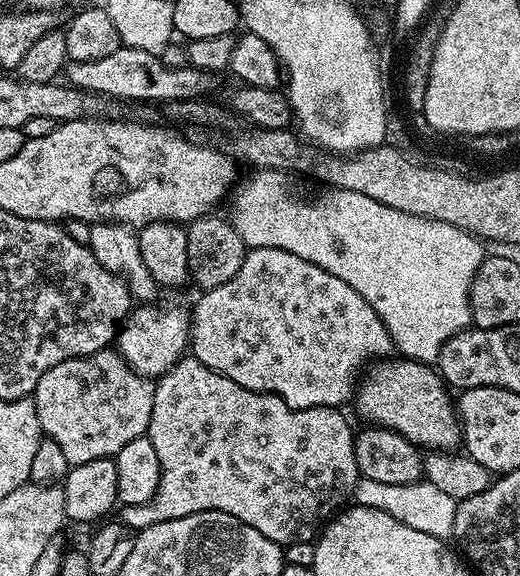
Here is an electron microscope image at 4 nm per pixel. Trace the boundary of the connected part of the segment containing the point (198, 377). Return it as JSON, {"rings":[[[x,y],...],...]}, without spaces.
{"rings":[[[183,357],[155,383],[155,401],[151,409],[147,438],[151,441],[151,445],[155,445],[155,453],[159,456],[159,469],[161,470],[159,489],[155,493],[155,497],[151,497],[151,501],[147,501],[143,505],[122,506],[120,508],[121,515],[119,515],[120,522],[134,532],[139,532],[151,525],[159,525],[159,521],[175,521],[175,517],[187,517],[191,513],[218,511],[227,513],[231,517],[239,517],[239,521],[243,521],[243,525],[251,525],[251,529],[259,529],[259,533],[263,533],[263,537],[282,545],[316,540],[330,516],[350,502],[359,478],[355,465],[355,449],[353,448],[355,431],[354,428],[349,428],[348,421],[341,414],[342,412],[336,407],[312,407],[297,411],[291,405],[287,405],[287,401],[283,401],[278,395],[243,389],[243,385],[235,385],[235,381],[231,381],[231,377],[220,375],[219,372],[204,367],[198,359]]]}

